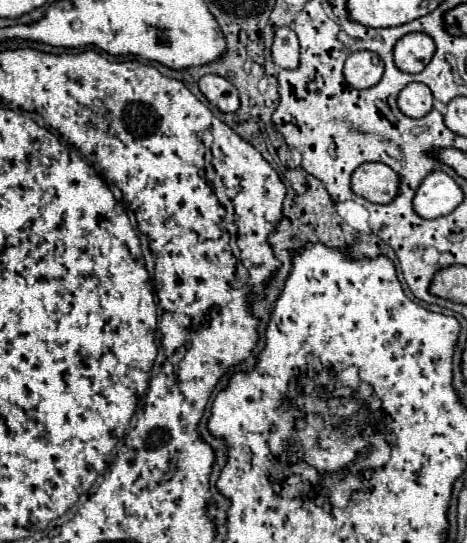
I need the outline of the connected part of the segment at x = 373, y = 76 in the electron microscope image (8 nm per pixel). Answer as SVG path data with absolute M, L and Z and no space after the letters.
M354 52L344 64L346 80L358 90L372 88L382 80L382 74L384 62L374 52Z

